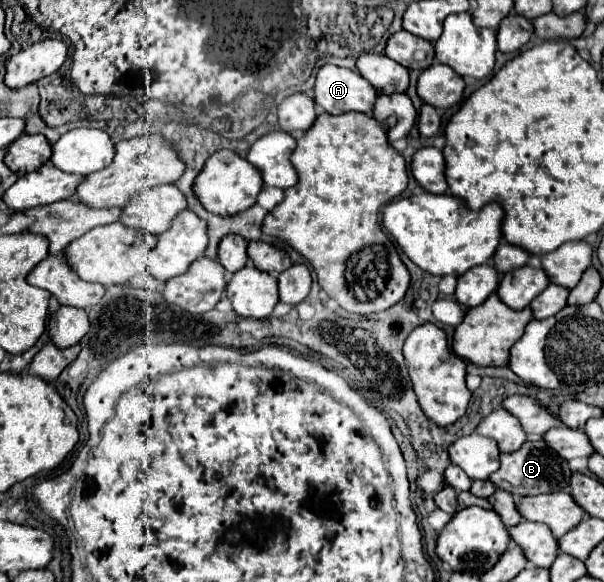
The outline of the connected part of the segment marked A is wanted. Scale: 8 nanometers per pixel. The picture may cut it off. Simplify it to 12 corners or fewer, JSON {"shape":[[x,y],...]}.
{"shape":[[324,65],[312,99],[330,115],[368,113],[376,91],[360,73]]}

